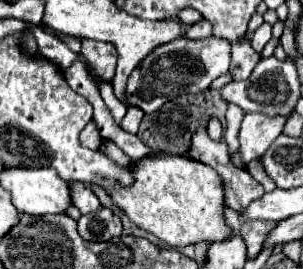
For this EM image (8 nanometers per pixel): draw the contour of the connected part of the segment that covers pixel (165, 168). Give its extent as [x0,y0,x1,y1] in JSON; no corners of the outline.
[109,152,231,248]

